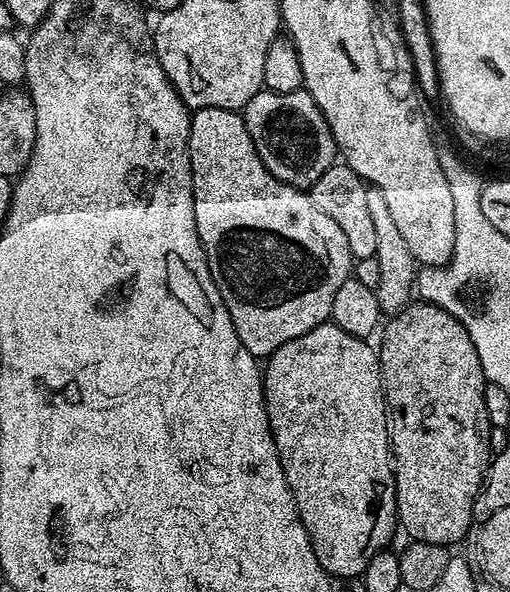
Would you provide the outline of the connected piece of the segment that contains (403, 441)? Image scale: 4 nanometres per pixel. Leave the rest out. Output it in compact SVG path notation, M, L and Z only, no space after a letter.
M424 300L411 303L401 313L391 316L381 330L381 337L378 362L382 364L382 388L386 391L394 490L398 500L397 524L406 528L407 538L454 547L457 541L465 542L470 532L474 502L482 491L492 460L488 447L491 423L484 407L488 382L480 367L480 355L476 355L468 331L464 331L455 317Z

